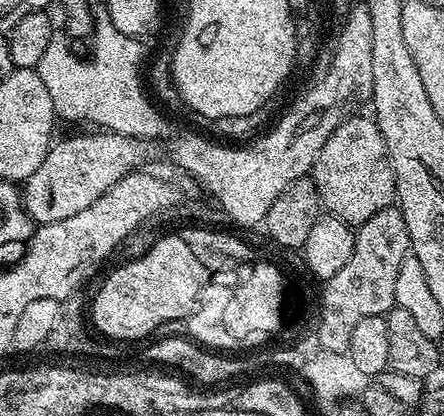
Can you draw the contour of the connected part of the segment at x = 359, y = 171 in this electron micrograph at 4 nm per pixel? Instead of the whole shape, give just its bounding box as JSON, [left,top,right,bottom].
[311,116,397,227]

